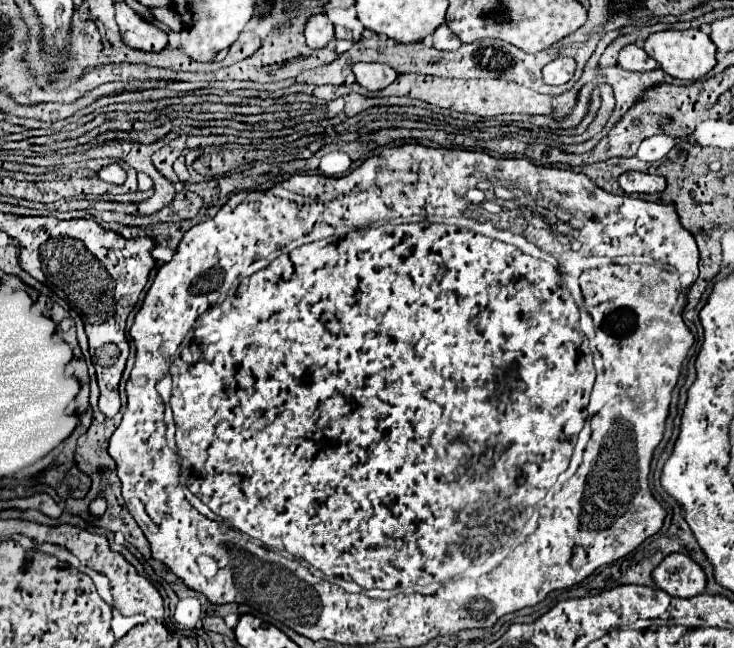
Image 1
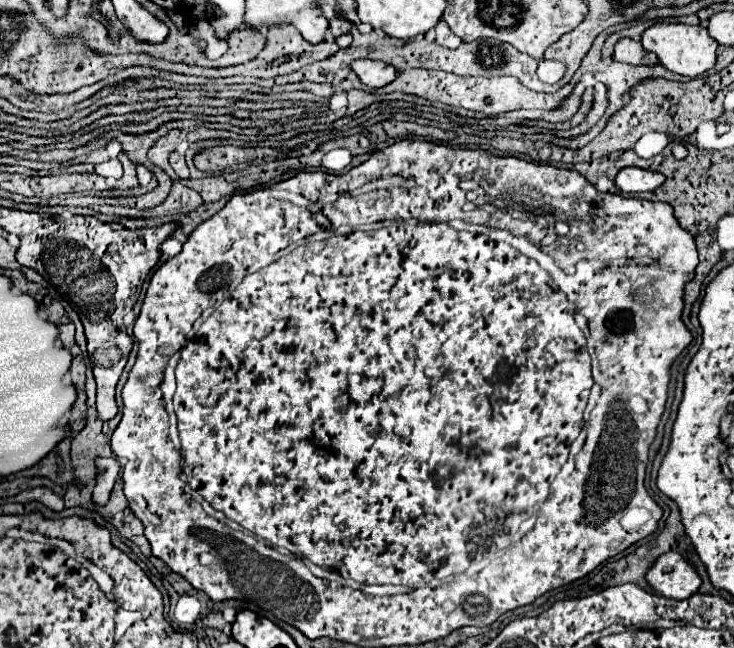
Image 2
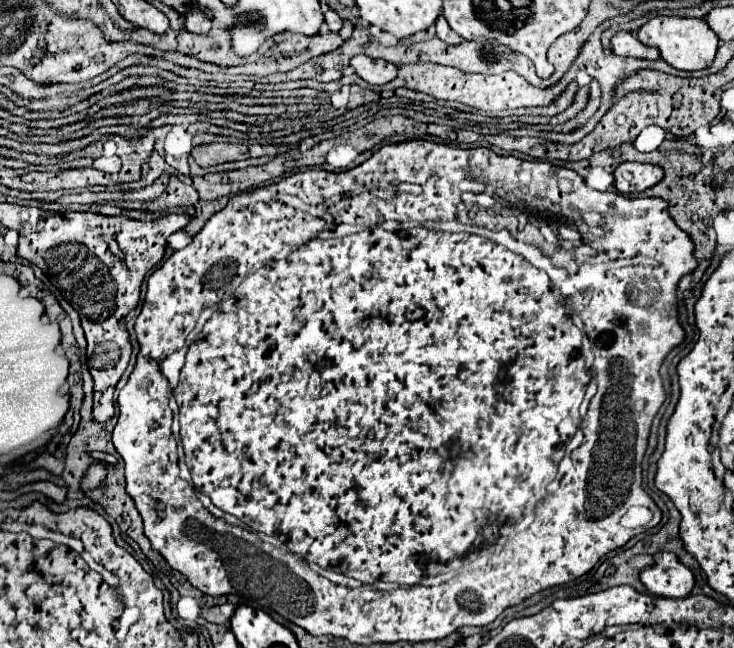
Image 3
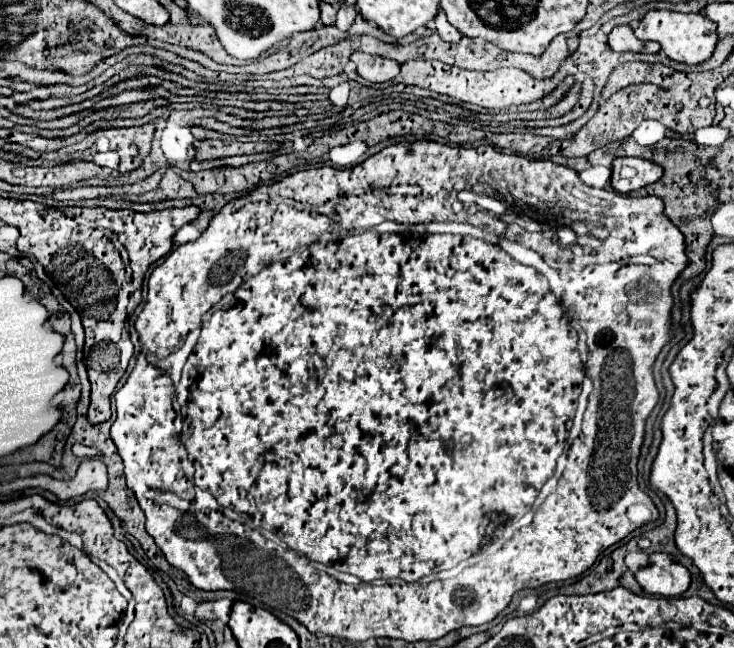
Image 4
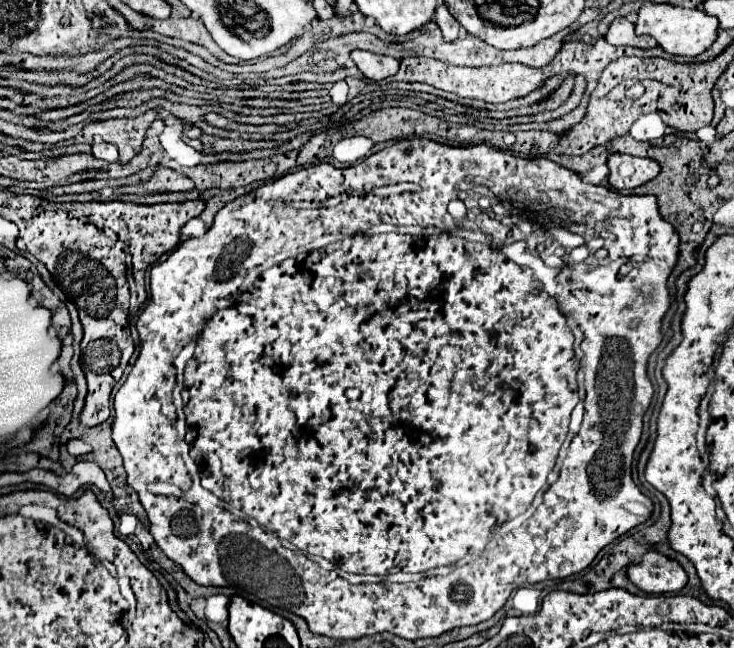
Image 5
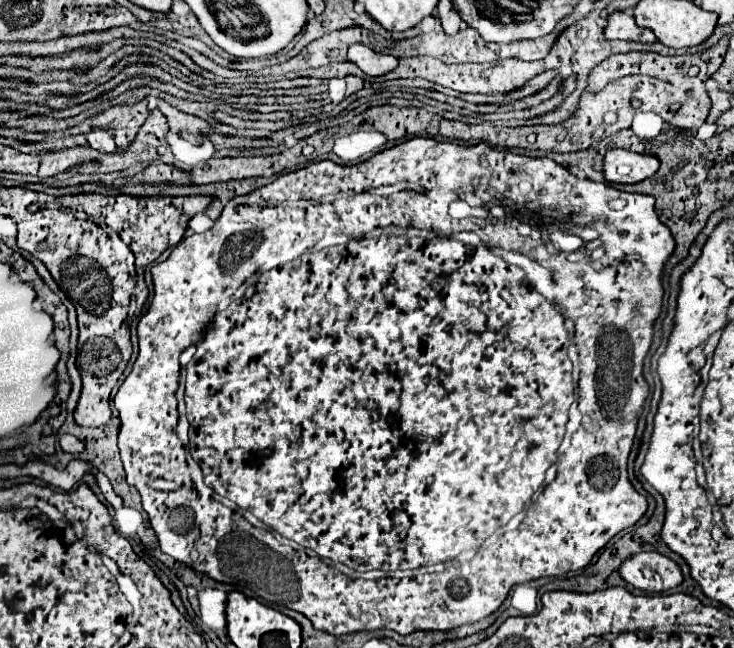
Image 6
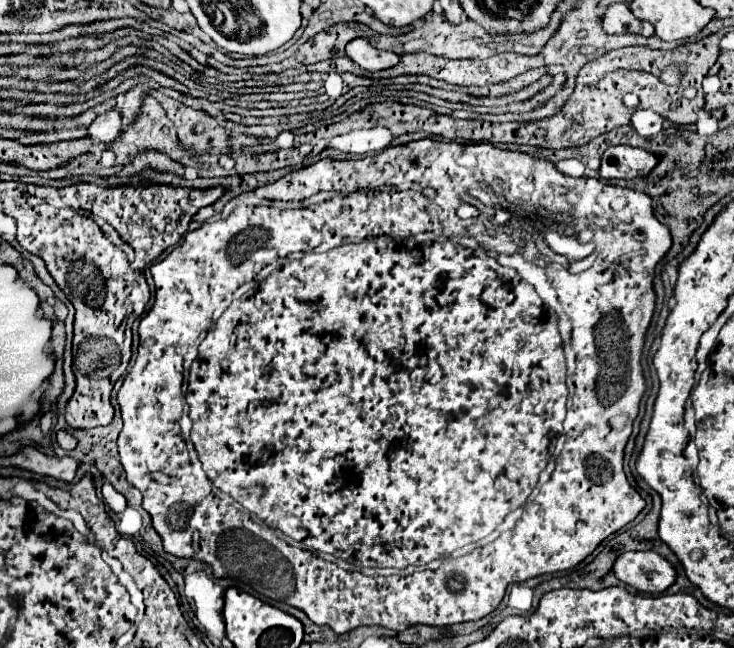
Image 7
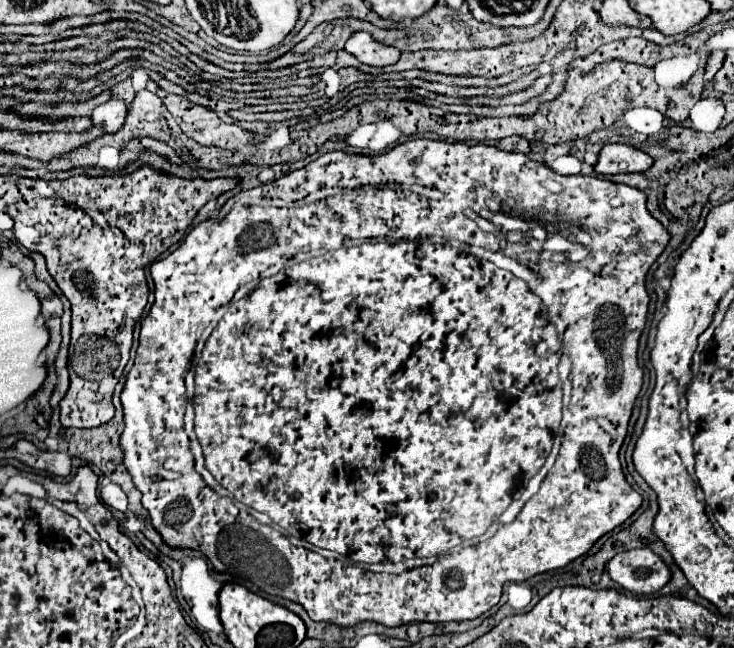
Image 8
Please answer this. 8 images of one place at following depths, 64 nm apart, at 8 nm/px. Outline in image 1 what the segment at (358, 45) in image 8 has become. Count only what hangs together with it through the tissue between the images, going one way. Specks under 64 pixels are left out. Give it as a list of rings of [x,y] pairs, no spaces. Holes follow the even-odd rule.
[[[358,62],[352,66],[352,72],[358,80],[358,84],[362,88],[366,88],[368,92],[376,92],[376,90],[384,90],[386,86],[390,86],[396,80],[396,72],[386,66],[386,64],[378,64],[378,62]]]

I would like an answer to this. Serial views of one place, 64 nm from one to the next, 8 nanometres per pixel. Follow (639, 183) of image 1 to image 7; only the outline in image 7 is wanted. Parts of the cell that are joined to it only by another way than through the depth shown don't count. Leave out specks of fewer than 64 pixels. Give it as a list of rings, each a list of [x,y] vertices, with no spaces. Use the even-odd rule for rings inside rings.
[[[610,146],[602,156],[600,176],[604,180],[610,178],[634,180],[650,174],[656,164],[658,158],[646,150],[632,148],[632,146]]]

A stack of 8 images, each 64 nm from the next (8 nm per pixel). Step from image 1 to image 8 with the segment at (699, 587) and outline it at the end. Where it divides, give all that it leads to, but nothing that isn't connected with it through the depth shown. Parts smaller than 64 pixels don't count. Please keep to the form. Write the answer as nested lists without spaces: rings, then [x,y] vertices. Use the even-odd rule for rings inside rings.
[[[650,548],[616,554],[606,570],[614,582],[634,594],[654,594],[670,580],[670,568]]]

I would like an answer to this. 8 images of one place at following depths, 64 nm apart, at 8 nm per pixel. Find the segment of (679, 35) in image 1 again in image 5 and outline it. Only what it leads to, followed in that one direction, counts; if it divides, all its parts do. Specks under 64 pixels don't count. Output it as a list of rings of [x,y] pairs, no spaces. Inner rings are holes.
[[[646,2],[642,4],[638,12],[638,22],[636,22],[636,34],[642,36],[652,36],[658,40],[658,46],[662,46],[668,54],[674,56],[686,56],[686,58],[696,58],[704,50],[708,50],[718,34],[718,20],[714,16],[708,16],[706,12],[700,12],[696,8],[678,8],[670,4],[652,4]]]

